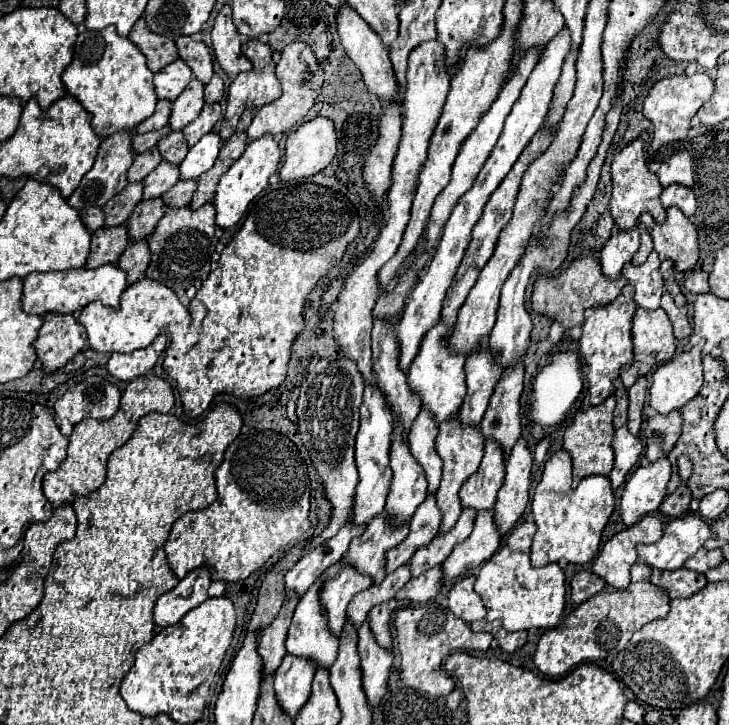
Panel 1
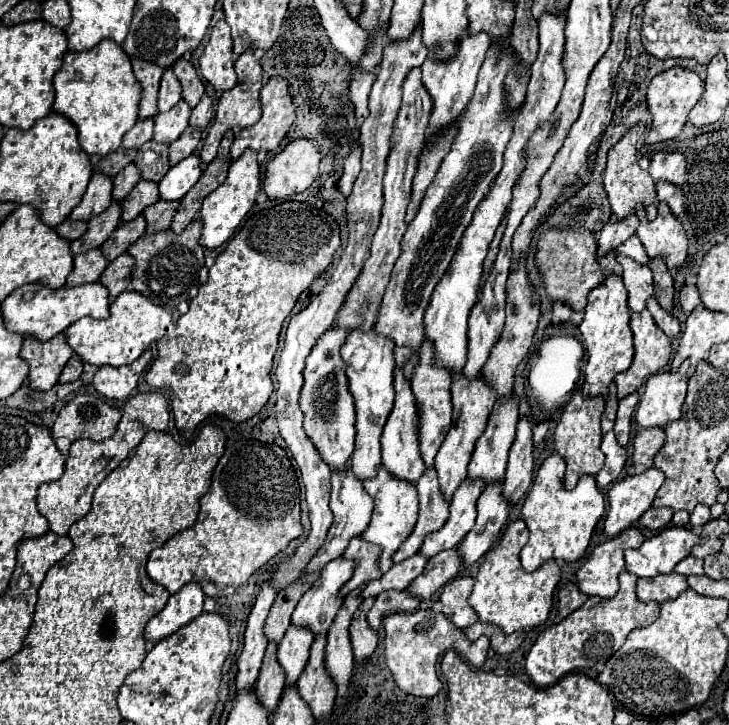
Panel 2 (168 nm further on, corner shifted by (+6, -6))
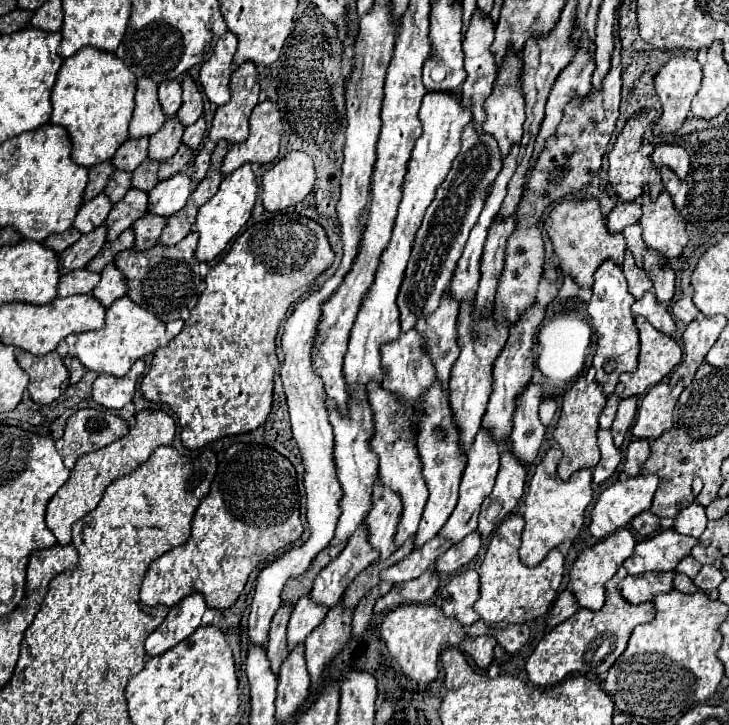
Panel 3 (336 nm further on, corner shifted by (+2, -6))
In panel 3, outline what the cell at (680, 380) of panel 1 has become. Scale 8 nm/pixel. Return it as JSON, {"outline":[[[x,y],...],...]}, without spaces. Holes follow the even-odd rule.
{"outline":[[[658,383],[650,387],[650,391],[644,395],[638,407],[632,435],[636,439],[654,441],[664,431],[668,431],[672,427],[672,411],[680,391],[682,391],[682,385],[676,385],[674,389],[668,387],[666,383]]]}

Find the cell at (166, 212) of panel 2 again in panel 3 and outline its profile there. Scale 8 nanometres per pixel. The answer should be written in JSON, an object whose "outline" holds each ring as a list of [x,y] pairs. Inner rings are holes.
{"outline":[[[146,213],[144,217],[140,217],[138,221],[134,221],[132,229],[134,229],[134,251],[146,251],[150,247],[154,247],[158,243],[158,237],[162,233],[166,225],[166,219],[164,217],[156,217],[156,215],[150,215]]]}

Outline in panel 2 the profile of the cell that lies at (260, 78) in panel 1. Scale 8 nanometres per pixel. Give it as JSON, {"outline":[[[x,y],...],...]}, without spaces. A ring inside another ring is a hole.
{"outline":[[[246,51],[244,55],[240,55],[236,59],[236,73],[238,73],[238,83],[230,89],[230,91],[224,91],[220,101],[218,101],[218,107],[216,107],[216,117],[214,117],[214,123],[208,127],[208,135],[204,139],[204,147],[202,147],[202,153],[200,153],[200,159],[204,165],[208,165],[216,153],[218,153],[218,147],[220,147],[220,141],[224,137],[224,133],[228,129],[234,129],[234,127],[248,127],[248,125],[254,125],[260,117],[262,117],[262,105],[260,105],[260,89],[262,89],[262,67],[254,55],[254,51]]]}

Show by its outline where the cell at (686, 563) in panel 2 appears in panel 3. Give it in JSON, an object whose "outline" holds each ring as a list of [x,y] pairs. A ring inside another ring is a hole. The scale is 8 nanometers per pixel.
{"outline":[[[688,555],[688,557],[684,557],[680,563],[678,563],[678,567],[676,567],[676,573],[684,573],[684,575],[688,575],[690,579],[692,577],[696,577],[696,573],[702,569],[702,565],[692,557],[692,555]]]}

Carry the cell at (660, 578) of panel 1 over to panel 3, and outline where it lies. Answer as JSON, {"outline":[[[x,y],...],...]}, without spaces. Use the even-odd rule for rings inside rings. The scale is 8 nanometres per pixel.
{"outline":[[[644,573],[644,575],[626,575],[624,581],[620,581],[620,595],[628,603],[646,603],[652,601],[658,593],[672,591],[672,579],[674,573]]]}

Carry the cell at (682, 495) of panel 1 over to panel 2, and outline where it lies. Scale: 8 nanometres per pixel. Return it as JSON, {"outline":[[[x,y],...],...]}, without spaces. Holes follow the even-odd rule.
{"outline":[[[650,507],[642,517],[640,523],[648,529],[664,529],[666,525],[670,525],[674,515],[674,509],[668,507]]]}

